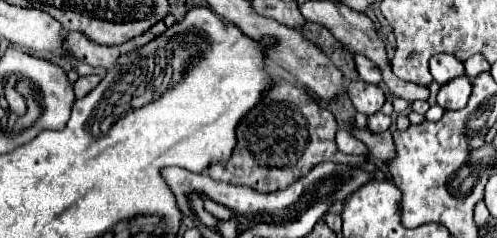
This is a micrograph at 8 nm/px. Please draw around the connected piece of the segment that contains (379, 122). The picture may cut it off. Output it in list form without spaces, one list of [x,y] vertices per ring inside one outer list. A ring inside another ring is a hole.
[[[377,111],[377,113],[373,113],[373,115],[369,115],[369,129],[371,131],[375,131],[375,133],[381,133],[381,131],[387,131],[389,127],[391,127],[391,123],[393,123],[393,119],[391,117],[387,117],[387,115],[383,115],[381,111]]]

